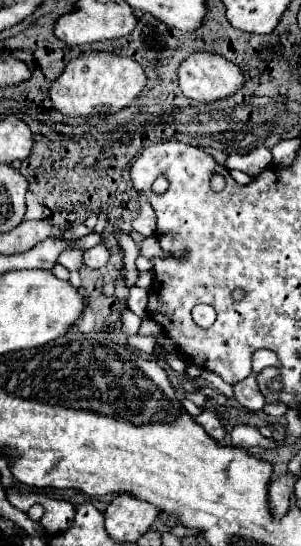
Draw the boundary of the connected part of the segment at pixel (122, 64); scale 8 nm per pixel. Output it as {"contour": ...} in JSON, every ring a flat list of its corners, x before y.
{"contour":[[91,52,83,54,81,58,69,62,59,76,59,80,53,82,49,96,53,102,53,108,69,118,75,116,93,116,93,114,115,114,135,102,135,98,141,94,141,90,147,84,147,76,143,68,121,54,109,54,109,52]]}

